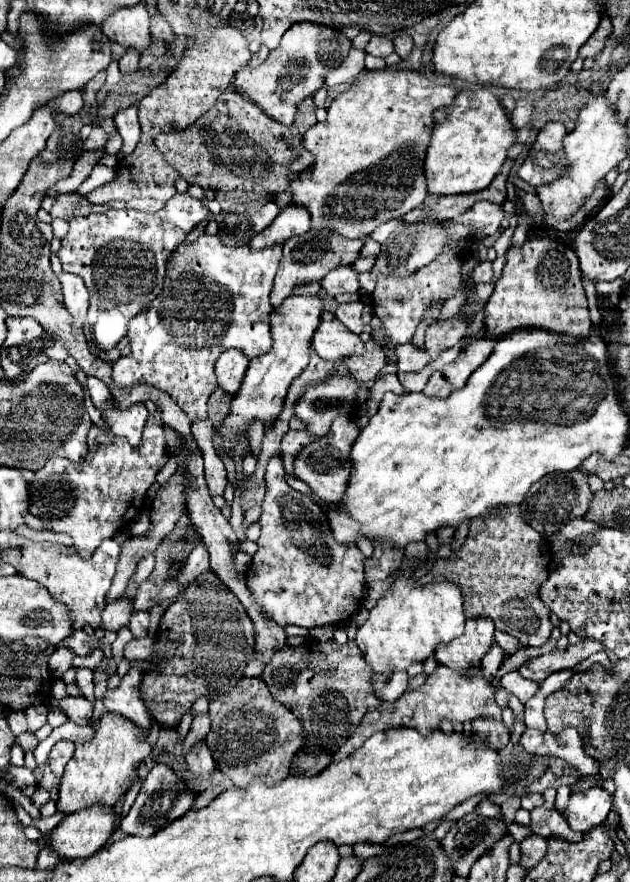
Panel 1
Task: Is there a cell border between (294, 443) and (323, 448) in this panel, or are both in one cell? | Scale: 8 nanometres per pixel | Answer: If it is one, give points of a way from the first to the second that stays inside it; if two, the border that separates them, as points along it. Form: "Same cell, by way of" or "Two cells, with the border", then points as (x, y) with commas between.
Two cells, with the border (295, 477), (294, 461), (296, 460), (298, 453), (301, 453), (311, 442), (314, 442), (316, 439)

